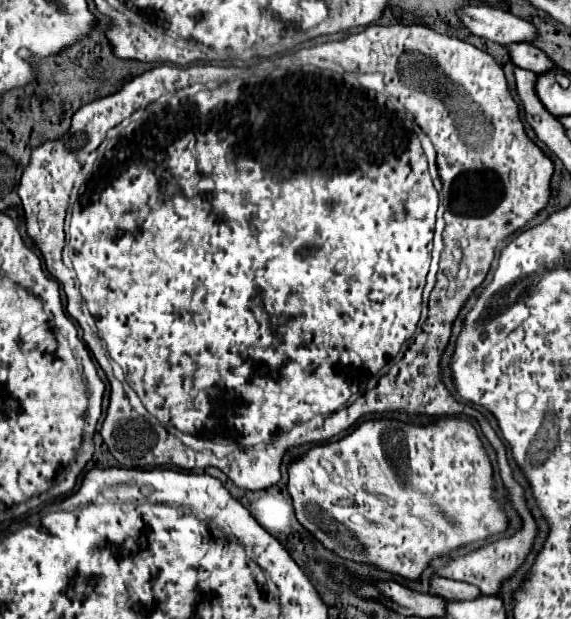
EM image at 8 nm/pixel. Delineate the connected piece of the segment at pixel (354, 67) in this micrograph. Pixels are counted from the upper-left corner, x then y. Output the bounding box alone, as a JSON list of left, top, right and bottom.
[19,24,553,594]

